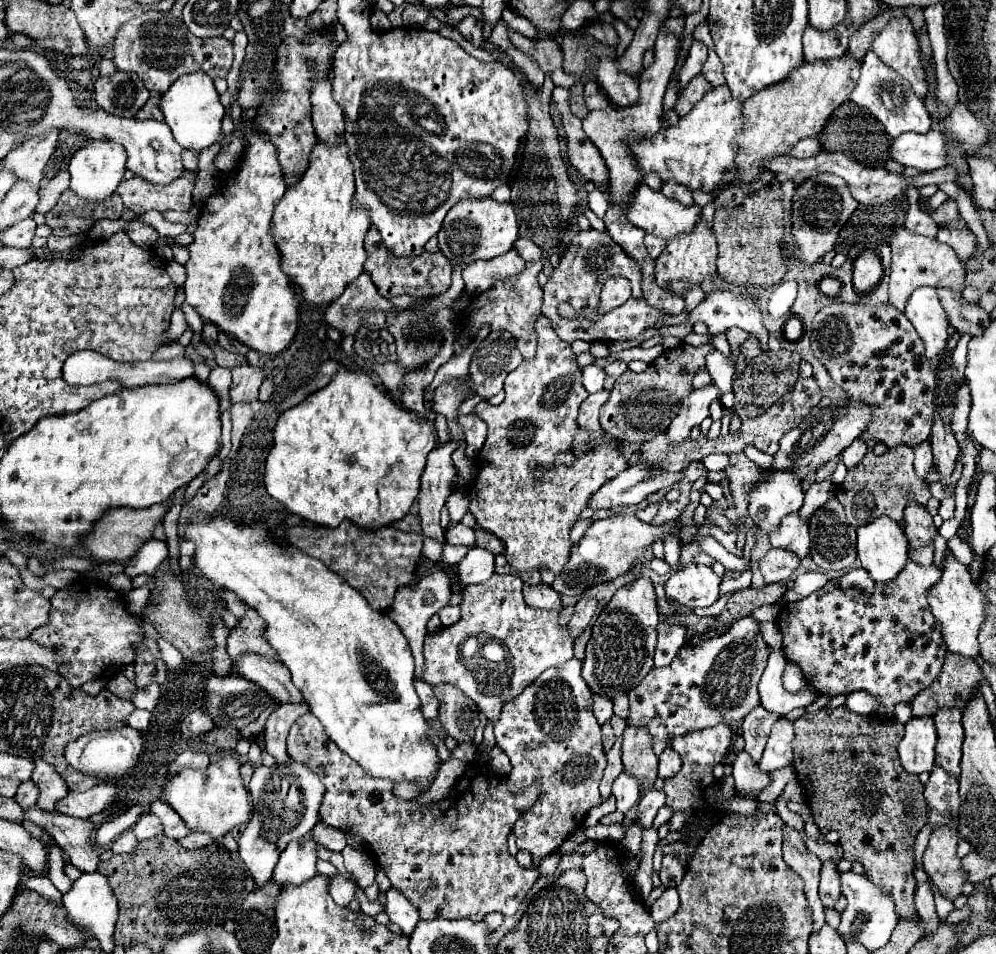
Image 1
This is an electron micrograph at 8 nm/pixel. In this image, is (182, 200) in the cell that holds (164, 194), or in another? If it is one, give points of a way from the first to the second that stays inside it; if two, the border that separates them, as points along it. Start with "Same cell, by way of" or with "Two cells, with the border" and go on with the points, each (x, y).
Same cell, by way of (170, 203)

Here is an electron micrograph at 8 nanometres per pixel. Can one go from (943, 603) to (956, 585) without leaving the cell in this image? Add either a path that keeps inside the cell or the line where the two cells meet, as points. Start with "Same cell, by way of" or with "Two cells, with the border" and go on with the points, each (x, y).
Same cell, by way of (957, 599)

